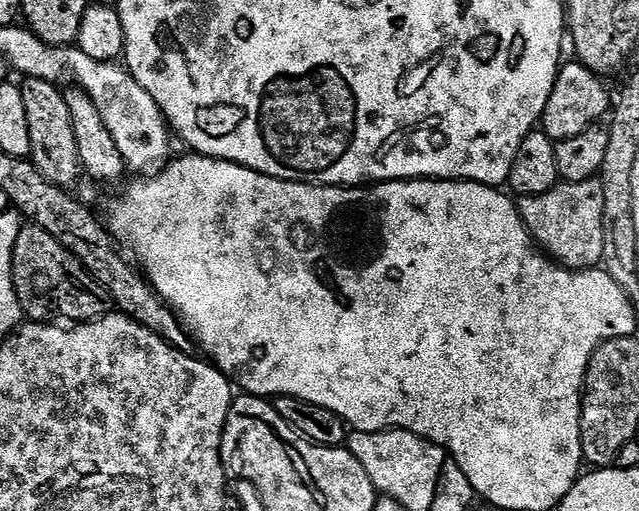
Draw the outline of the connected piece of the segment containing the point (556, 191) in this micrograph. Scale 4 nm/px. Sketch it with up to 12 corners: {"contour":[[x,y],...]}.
{"contour":[[598,178],[559,182],[516,203],[553,262],[597,268],[604,253]]}

